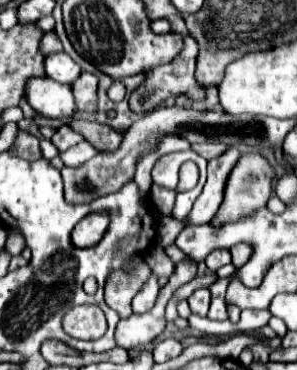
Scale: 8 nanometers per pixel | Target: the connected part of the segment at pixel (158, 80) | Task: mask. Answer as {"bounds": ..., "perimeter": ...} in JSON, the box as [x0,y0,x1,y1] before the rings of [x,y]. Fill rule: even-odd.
{"bounds":[129,34,203,112],"perimeter":[[[187,34],[183,52],[169,64],[157,66],[147,72],[147,80],[131,94],[129,106],[133,112],[149,112],[161,100],[171,94],[187,94],[189,98],[203,98],[203,86],[195,80],[195,58],[197,58],[197,42]],[[143,94],[149,94],[145,102],[141,102]]]}

